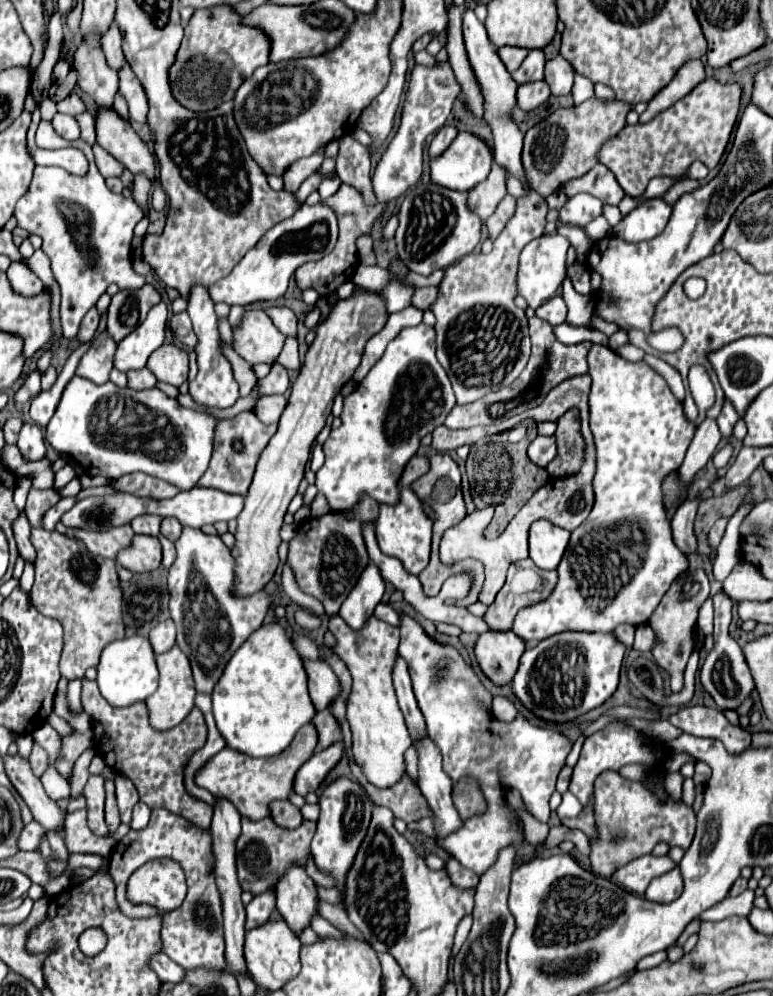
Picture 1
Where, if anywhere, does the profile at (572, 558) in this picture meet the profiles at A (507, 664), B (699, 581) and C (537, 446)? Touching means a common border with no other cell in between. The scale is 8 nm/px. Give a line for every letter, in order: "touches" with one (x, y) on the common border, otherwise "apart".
A: touches (519, 636)
B: touches (667, 590)
C: apart

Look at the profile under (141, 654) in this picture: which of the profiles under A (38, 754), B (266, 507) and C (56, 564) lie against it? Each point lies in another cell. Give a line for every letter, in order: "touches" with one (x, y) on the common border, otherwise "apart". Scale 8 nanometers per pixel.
A: apart
B: apart
C: touches (105, 646)

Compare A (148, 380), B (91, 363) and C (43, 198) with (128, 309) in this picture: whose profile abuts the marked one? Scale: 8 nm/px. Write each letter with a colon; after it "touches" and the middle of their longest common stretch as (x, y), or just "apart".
A: apart
B: touches (111, 336)
C: touches (132, 289)

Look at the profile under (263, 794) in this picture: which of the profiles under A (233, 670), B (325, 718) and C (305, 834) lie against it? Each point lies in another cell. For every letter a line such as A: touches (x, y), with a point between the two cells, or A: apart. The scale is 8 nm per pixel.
A: touches (267, 757)
B: touches (317, 736)
C: touches (255, 819)

